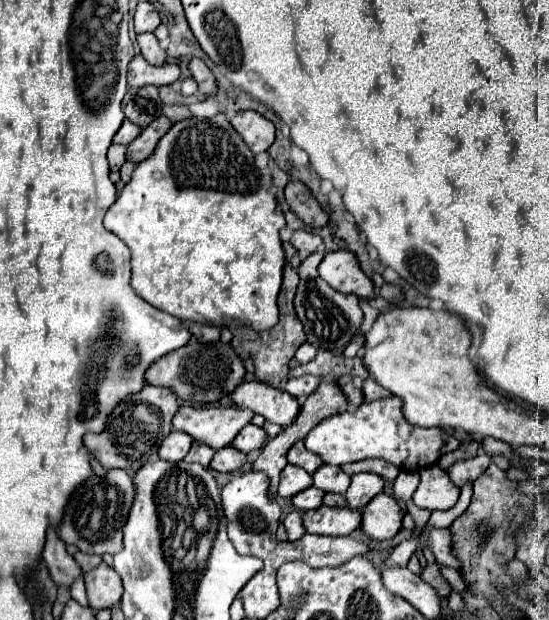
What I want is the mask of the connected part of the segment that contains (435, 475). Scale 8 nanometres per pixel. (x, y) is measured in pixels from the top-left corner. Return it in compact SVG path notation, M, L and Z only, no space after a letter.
M431 465L429 469L421 471L421 483L413 495L413 501L417 507L425 509L451 509L459 499L459 487L449 479L449 475L439 469L437 465Z

